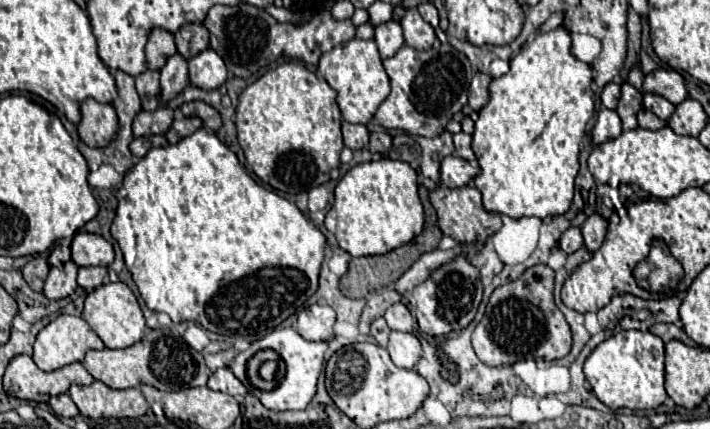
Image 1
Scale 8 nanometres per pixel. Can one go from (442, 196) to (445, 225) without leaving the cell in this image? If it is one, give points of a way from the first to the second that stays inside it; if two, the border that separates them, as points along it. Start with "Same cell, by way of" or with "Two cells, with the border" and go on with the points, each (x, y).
Same cell, by way of (442, 208)

